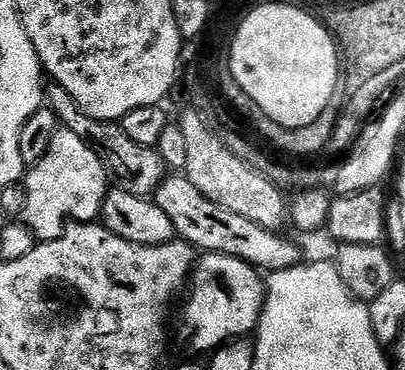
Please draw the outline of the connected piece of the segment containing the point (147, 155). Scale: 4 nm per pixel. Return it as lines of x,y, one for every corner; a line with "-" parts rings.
52,82
47,85
46,104
52,108
63,127
74,130
74,134
78,134
82,142
92,147
94,154
98,154
98,158
108,169
113,181
119,182
125,190
135,196
151,197
158,191
166,175
166,165
155,148
138,146
138,142
133,142
119,123
90,118
90,114
86,114
76,105
74,98
70,98
70,94
61,84

